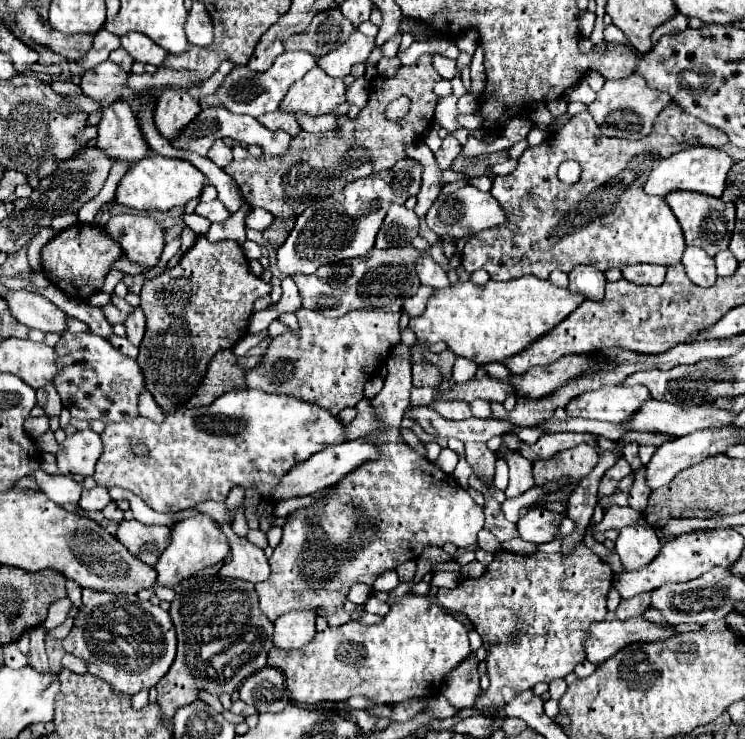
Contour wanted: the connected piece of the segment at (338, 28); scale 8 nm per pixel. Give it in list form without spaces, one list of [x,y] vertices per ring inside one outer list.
[[[333,7],[319,11],[305,31],[283,39],[283,47],[285,51],[309,51],[315,57],[323,57],[331,49],[345,43],[353,31],[355,27],[351,21],[345,19],[337,7]]]

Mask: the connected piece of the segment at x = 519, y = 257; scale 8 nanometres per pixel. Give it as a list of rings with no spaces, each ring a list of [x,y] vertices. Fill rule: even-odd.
[[[671,101],[657,115],[651,133],[639,141],[601,137],[599,127],[595,125],[593,117],[587,111],[571,117],[569,123],[565,123],[561,131],[555,133],[555,137],[547,137],[541,145],[529,147],[517,159],[515,171],[511,171],[509,175],[497,175],[493,179],[491,195],[503,207],[505,223],[481,231],[465,243],[461,259],[465,271],[473,273],[477,269],[485,269],[491,275],[491,279],[507,281],[521,275],[535,275],[539,279],[549,279],[551,271],[559,269],[563,273],[569,273],[577,265],[593,265],[599,271],[607,271],[613,267],[623,269],[627,265],[637,265],[637,263],[655,263],[665,267],[679,263],[685,249],[685,239],[679,221],[675,219],[671,207],[667,207],[667,201],[663,197],[653,197],[643,191],[643,183],[647,181],[647,175],[651,173],[653,165],[657,165],[663,157],[669,157],[675,151],[689,147],[693,143],[725,147],[729,139],[717,127],[711,127],[701,119],[687,115],[681,107],[677,107],[675,101]],[[569,159],[577,161],[583,169],[581,179],[573,185],[565,185],[557,177],[557,167]]]

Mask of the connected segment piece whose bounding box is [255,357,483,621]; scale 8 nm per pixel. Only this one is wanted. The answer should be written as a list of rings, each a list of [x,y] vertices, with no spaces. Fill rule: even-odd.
[[[389,357],[387,371],[385,387],[379,395],[369,399],[381,427],[363,435],[363,439],[371,439],[371,443],[379,447],[379,459],[375,459],[375,463],[363,463],[363,467],[347,473],[337,485],[329,487],[325,497],[319,497],[313,505],[287,515],[283,539],[269,559],[271,577],[255,585],[255,591],[259,593],[259,607],[271,621],[293,609],[313,609],[331,615],[343,607],[347,601],[347,591],[353,583],[373,585],[383,571],[397,569],[399,563],[417,559],[425,545],[441,547],[449,541],[459,549],[465,549],[477,543],[477,533],[483,529],[483,507],[477,505],[451,475],[443,473],[435,463],[421,457],[401,439],[400,423],[405,409],[409,407],[409,393],[413,387],[411,363],[399,357]]]

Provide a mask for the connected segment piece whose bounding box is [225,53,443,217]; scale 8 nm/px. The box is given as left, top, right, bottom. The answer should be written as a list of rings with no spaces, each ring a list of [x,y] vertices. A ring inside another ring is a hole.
[[[425,53],[411,67],[401,67],[393,77],[375,77],[371,81],[369,101],[355,119],[339,115],[337,129],[321,135],[301,131],[291,139],[287,153],[279,157],[253,157],[247,147],[237,145],[233,147],[233,161],[225,167],[225,173],[235,179],[243,199],[251,207],[267,209],[275,217],[301,215],[307,203],[329,197],[333,191],[345,187],[347,181],[391,169],[399,159],[405,159],[405,147],[419,141],[433,123],[435,105],[439,101],[433,87],[441,79],[443,77],[433,67],[433,55]],[[399,95],[411,99],[411,109],[399,123],[391,123],[385,119],[385,107]]]

